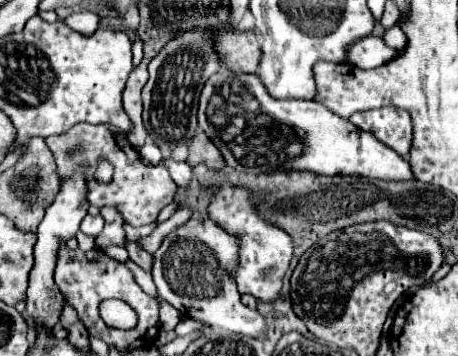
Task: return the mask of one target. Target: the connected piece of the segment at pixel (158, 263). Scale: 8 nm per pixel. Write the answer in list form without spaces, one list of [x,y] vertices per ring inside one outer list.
[[[190,219],[164,237],[160,249],[152,255],[152,277],[158,295],[186,317],[200,319],[212,327],[224,327],[232,333],[260,337],[266,329],[264,317],[242,305],[234,271],[238,269],[238,235],[230,235],[212,219]]]

